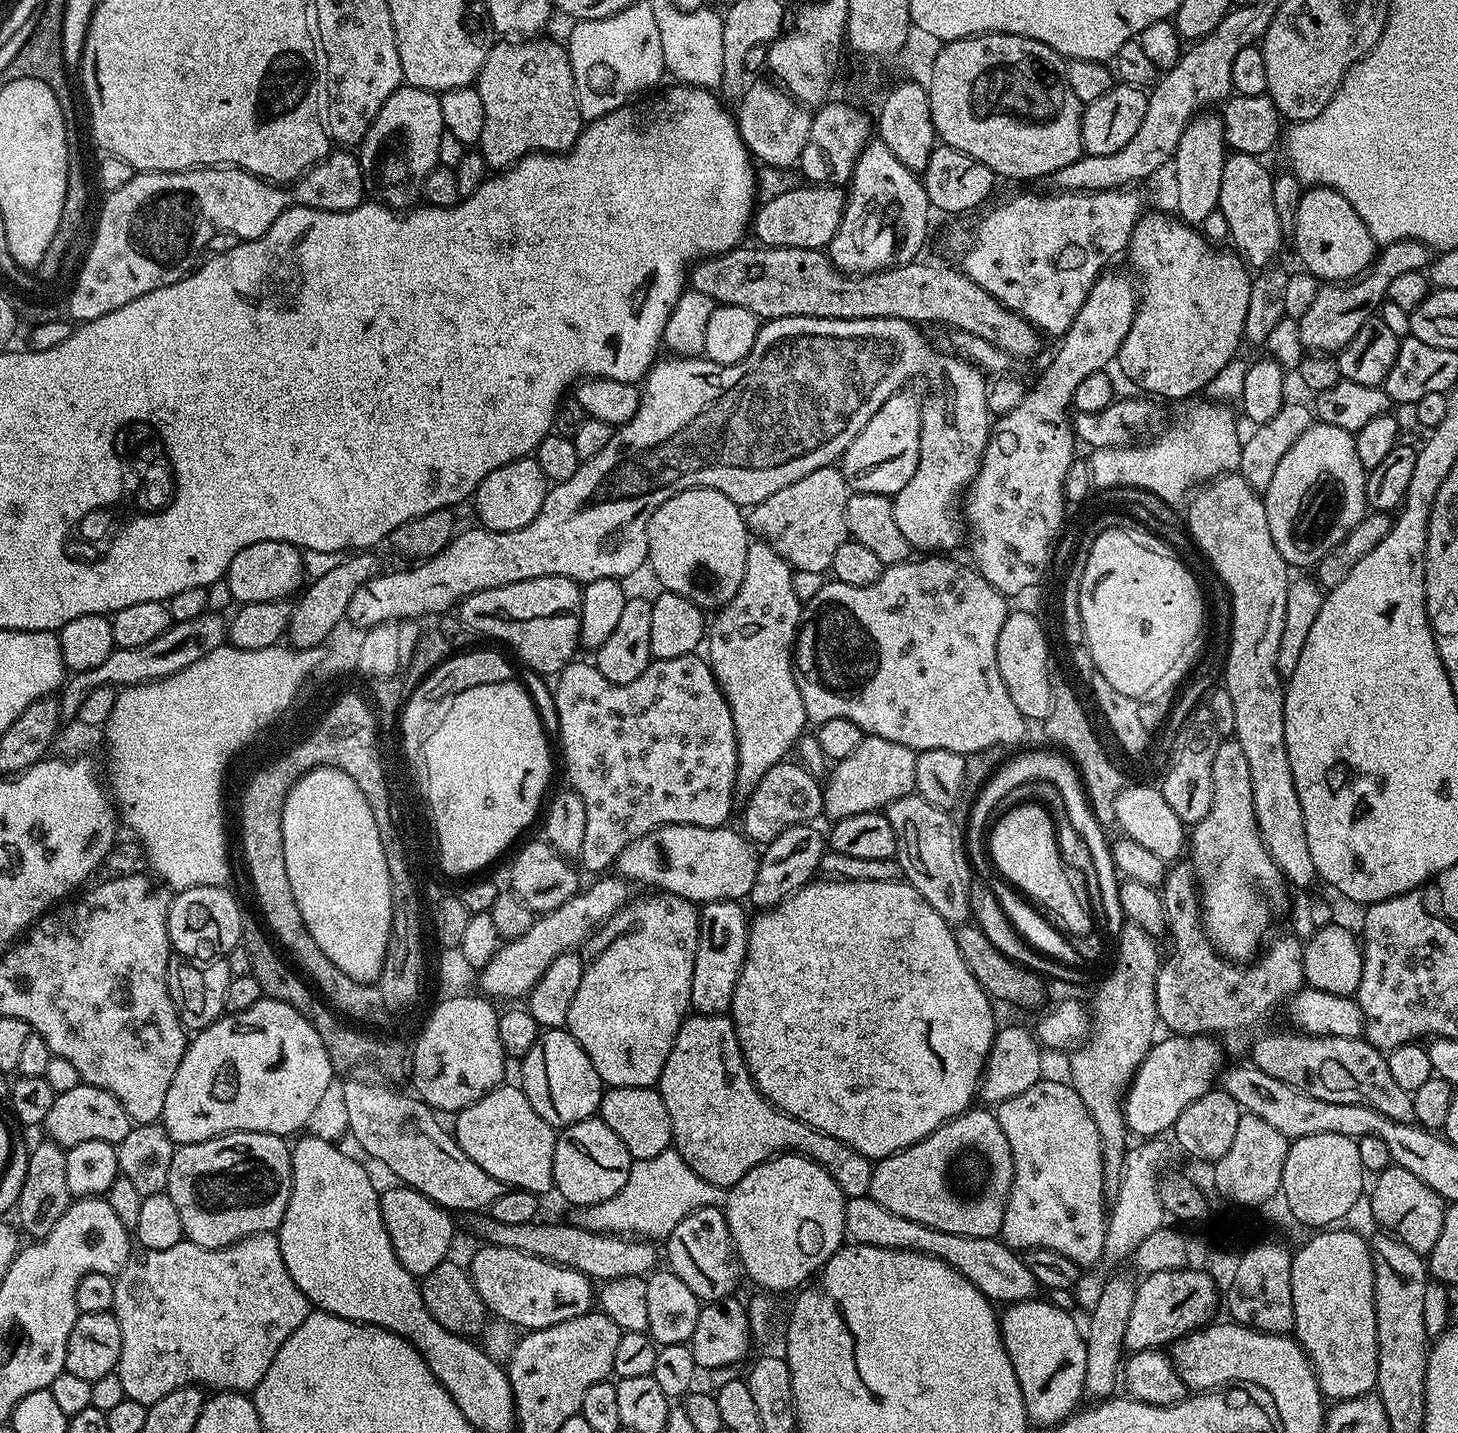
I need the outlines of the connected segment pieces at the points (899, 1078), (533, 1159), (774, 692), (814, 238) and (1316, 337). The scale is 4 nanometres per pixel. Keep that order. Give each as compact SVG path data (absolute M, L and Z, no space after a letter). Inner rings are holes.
M816 878L784 903L761 911L757 916L760 917L751 921L748 930L748 949L738 986L734 986L730 1015L744 1061L748 1063L748 1073L752 1075L756 1089L774 1107L795 1120L806 1122L822 1134L830 1134L830 1138L838 1138L838 1142L846 1146L854 1146L854 1150L873 1162L925 1140L934 1130L973 1107L980 1075L996 1037L998 1021L992 1013L994 1004L974 974L970 974L966 962L962 962L953 925L945 922L938 910L918 894L918 890L900 880L850 882Z
M501 1083L500 1087L478 1098L478 1102L455 1113L456 1141L467 1156L474 1158L474 1162L478 1162L478 1166L490 1174L490 1178L498 1178L498 1182L509 1189L521 1188L537 1194L551 1193L557 1129L547 1124L542 1114L530 1106L530 1098L526 1098L523 1087L516 1085L515 1088L508 1083Z
M759 538L753 539L746 550L746 574L742 578L742 586L738 586L738 594L730 603L724 605L723 608L715 613L716 621L713 624L711 621L710 627L706 632L706 649L708 648L706 659L712 666L712 672L716 676L716 682L720 685L720 691L724 693L734 720L734 734L736 735L736 796L740 798L747 798L756 789L758 782L762 782L766 770L770 770L775 764L781 763L787 757L784 755L791 748L793 751L797 747L800 737L805 735L806 732L804 724L807 725L809 723L806 706L802 706L802 694L798 694L796 674L794 671L794 645L796 643L796 632L800 629L802 602L794 594L793 571L792 565L787 564L769 544L765 544Z
M840 186L795 188L778 198L763 201L755 209L750 225L751 235L756 235L761 245L770 248L827 249L840 225L845 199L845 189Z
M1399 240L1393 244L1383 245L1377 251L1376 259L1372 261L1370 267L1362 275L1356 277L1355 280L1321 283L1314 302L1311 303L1306 314L1303 314L1299 320L1302 346L1312 354L1340 353L1352 341L1354 334L1358 334L1358 330L1362 330L1364 323L1367 320L1373 319L1381 311L1388 294L1390 282L1394 282L1394 278L1398 278L1398 274L1424 272L1432 263L1433 259L1433 249L1429 248L1427 244L1423 244L1417 240Z

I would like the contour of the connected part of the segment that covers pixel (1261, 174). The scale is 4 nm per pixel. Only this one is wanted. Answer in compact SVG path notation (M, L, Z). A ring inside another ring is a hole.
M1231 153L1224 160L1219 191L1219 215L1228 226L1235 251L1253 269L1270 263L1284 243L1273 200L1273 173L1262 163L1257 156Z

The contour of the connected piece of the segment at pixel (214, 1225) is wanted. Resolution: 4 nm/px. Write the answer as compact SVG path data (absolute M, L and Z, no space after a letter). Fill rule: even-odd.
M227 1132L225 1136L215 1136L202 1142L179 1145L174 1158L170 1162L170 1178L168 1179L166 1191L169 1198L174 1202L174 1207L178 1210L178 1218L182 1218L182 1230L184 1231L185 1240L203 1248L225 1248L231 1244L237 1244L238 1241L243 1240L246 1236L257 1236L263 1232L275 1233L286 1214L286 1206L290 1202L291 1189L292 1149L285 1137L275 1136L269 1132Z

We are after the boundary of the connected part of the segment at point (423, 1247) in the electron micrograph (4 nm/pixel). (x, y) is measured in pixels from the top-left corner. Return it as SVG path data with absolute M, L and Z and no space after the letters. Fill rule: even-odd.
M407 1186L383 1189L380 1192L380 1209L382 1222L386 1226L386 1234L390 1234L390 1242L394 1246L394 1254L398 1254L398 1262L406 1266L406 1270L414 1277L422 1278L434 1270L443 1260L449 1259L452 1239L456 1236L456 1224L453 1213L441 1208L426 1194Z

